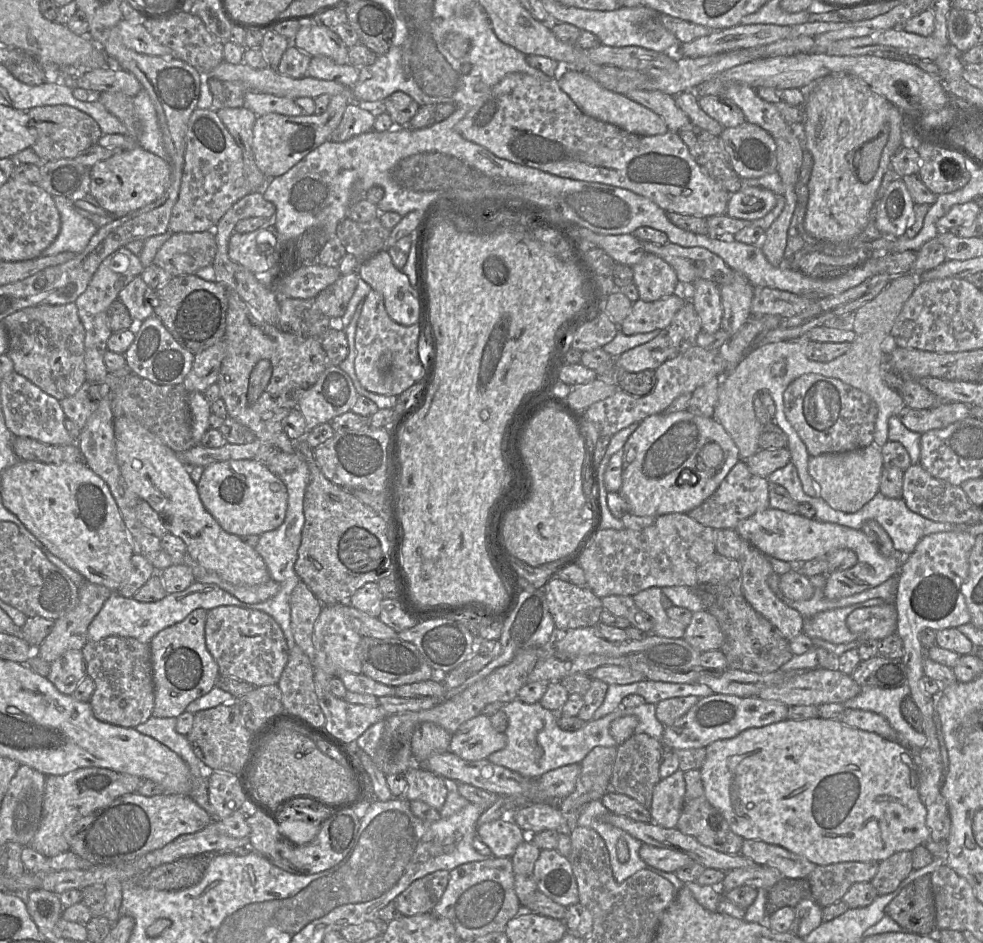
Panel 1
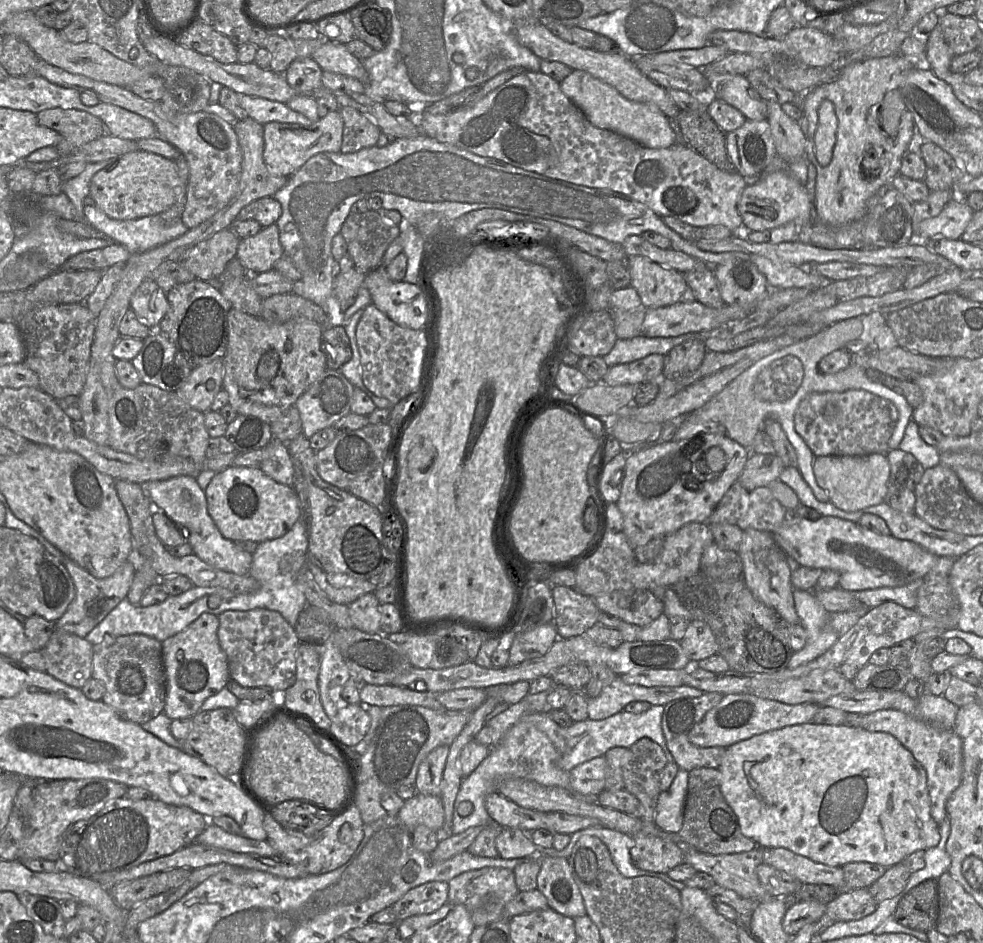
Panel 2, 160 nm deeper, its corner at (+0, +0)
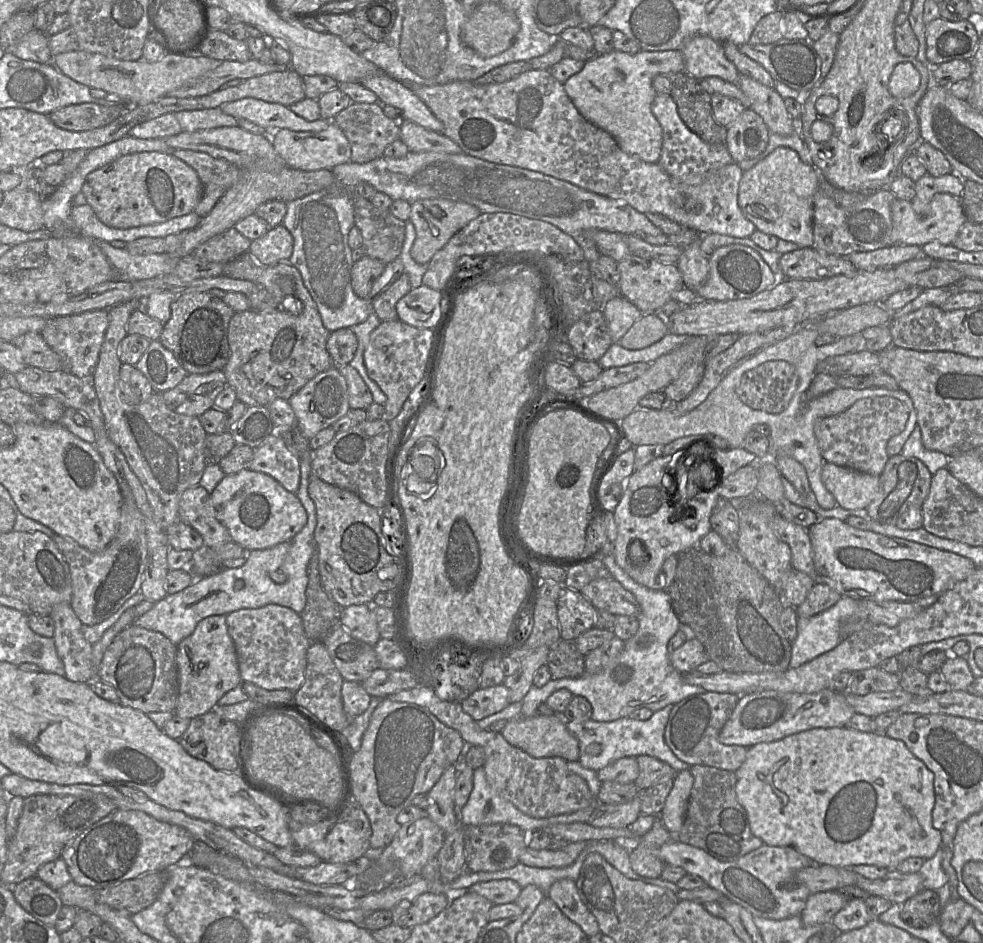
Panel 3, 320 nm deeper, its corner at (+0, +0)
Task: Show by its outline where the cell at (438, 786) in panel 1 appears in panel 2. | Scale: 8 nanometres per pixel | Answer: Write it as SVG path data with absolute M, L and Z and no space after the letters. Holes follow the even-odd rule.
M417 793L404 802L397 818L410 832L419 825L440 832L444 825L442 799L440 796Z

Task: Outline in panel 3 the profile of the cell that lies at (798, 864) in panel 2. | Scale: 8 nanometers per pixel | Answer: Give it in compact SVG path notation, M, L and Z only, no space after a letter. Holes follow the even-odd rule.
M890 869L885 876L878 879L867 879L858 875L856 886L869 895L882 896L892 903L904 903L923 890L923 878L918 873L901 873Z

